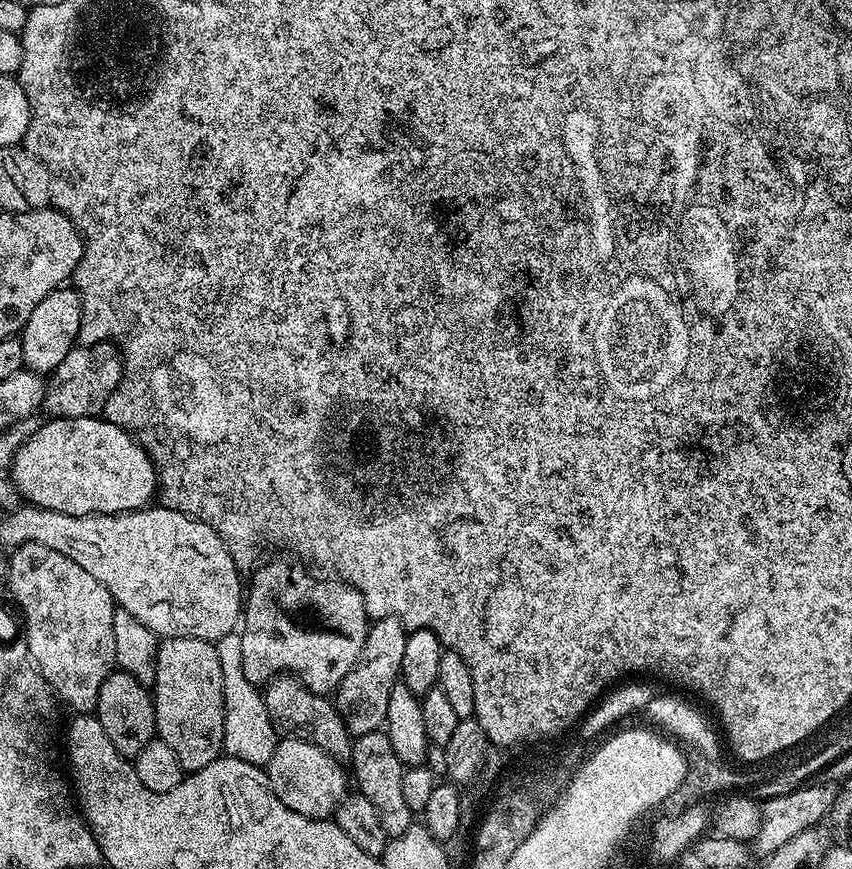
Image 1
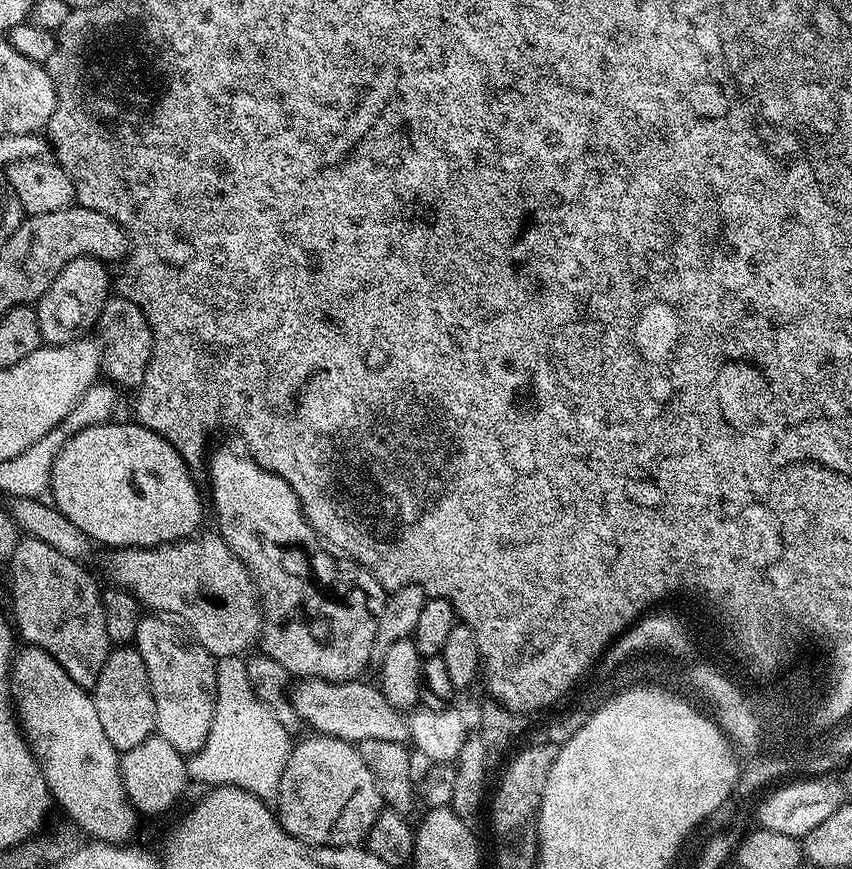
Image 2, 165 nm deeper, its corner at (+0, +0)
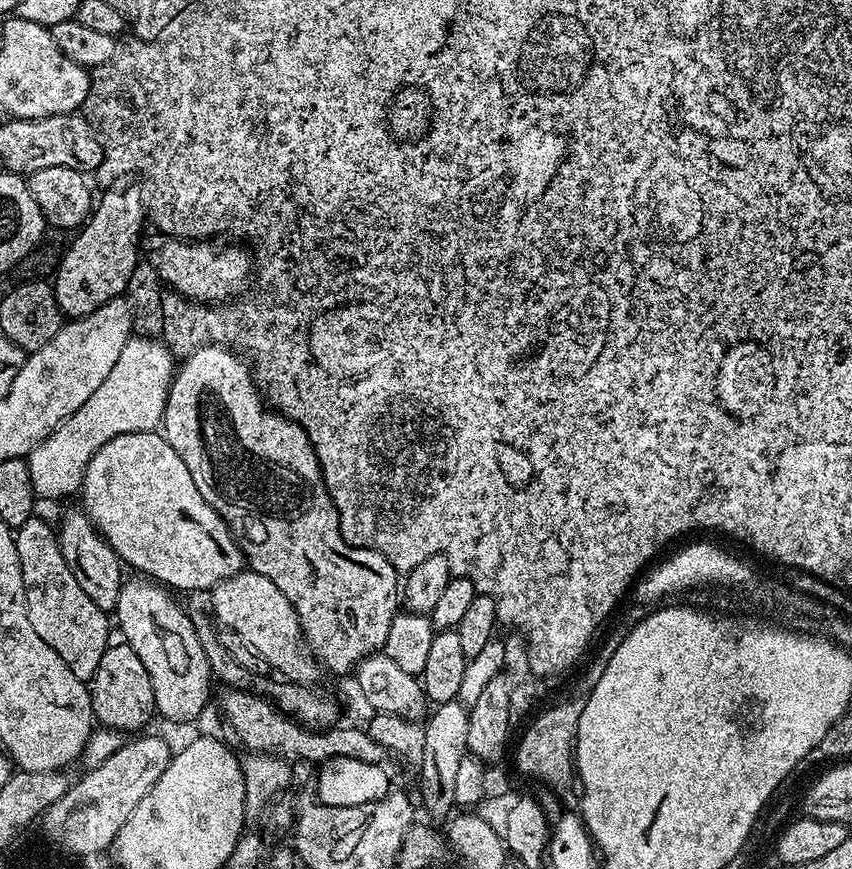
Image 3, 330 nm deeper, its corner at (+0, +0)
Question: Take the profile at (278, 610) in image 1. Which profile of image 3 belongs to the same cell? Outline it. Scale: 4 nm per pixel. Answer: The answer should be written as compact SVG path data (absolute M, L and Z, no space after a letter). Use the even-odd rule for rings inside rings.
M202 344L194 349L188 356L179 361L172 377L172 384L168 387L168 397L164 407L164 418L162 421L162 435L165 440L178 450L178 458L186 462L186 470L190 470L190 478L194 478L194 486L202 493L202 498L214 506L214 510L228 524L236 543L244 552L247 567L253 572L262 574L290 598L294 610L300 619L300 629L304 635L304 642L308 651L316 657L316 663L321 669L332 672L351 673L361 660L368 656L375 656L381 651L386 642L386 634L390 634L390 622L398 615L398 573L396 567L382 554L378 554L373 548L352 548L342 538L340 533L340 519L338 510L326 490L326 482L322 478L320 460L312 448L310 438L304 433L300 424L293 420L287 420L279 412L273 410L266 403L265 397L258 391L257 381L254 379L253 369L247 359L241 358L231 347L222 344Z

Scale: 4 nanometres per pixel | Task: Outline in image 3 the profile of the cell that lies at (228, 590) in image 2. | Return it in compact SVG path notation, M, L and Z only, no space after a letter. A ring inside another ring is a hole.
M245 570L226 578L215 588L211 589L212 604L210 612L215 623L221 629L239 634L262 658L266 658L269 669L276 668L285 680L293 680L295 684L317 683L316 679L322 675L322 669L316 663L316 657L308 651L304 642L304 635L300 629L300 619L286 594L270 582L262 574Z

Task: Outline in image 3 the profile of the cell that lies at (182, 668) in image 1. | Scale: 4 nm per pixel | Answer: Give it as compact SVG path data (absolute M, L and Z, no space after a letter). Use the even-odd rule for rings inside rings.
M144 578L136 579L140 580L124 580L114 613L115 627L116 624L120 627L123 643L138 654L142 666L146 666L146 674L150 674L157 713L172 724L191 725L210 704L208 691L214 685L202 642L198 642L198 634L194 634L194 622L190 622L185 605L171 600L163 587Z

